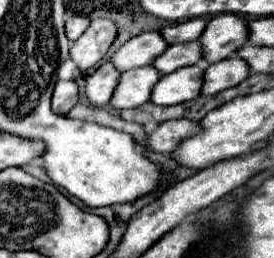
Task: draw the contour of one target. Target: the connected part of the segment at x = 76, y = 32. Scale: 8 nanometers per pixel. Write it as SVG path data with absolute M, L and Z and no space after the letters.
M72 16L66 20L66 36L70 40L78 40L78 36L84 34L84 30L88 28L90 20L88 18L82 18L82 16Z

